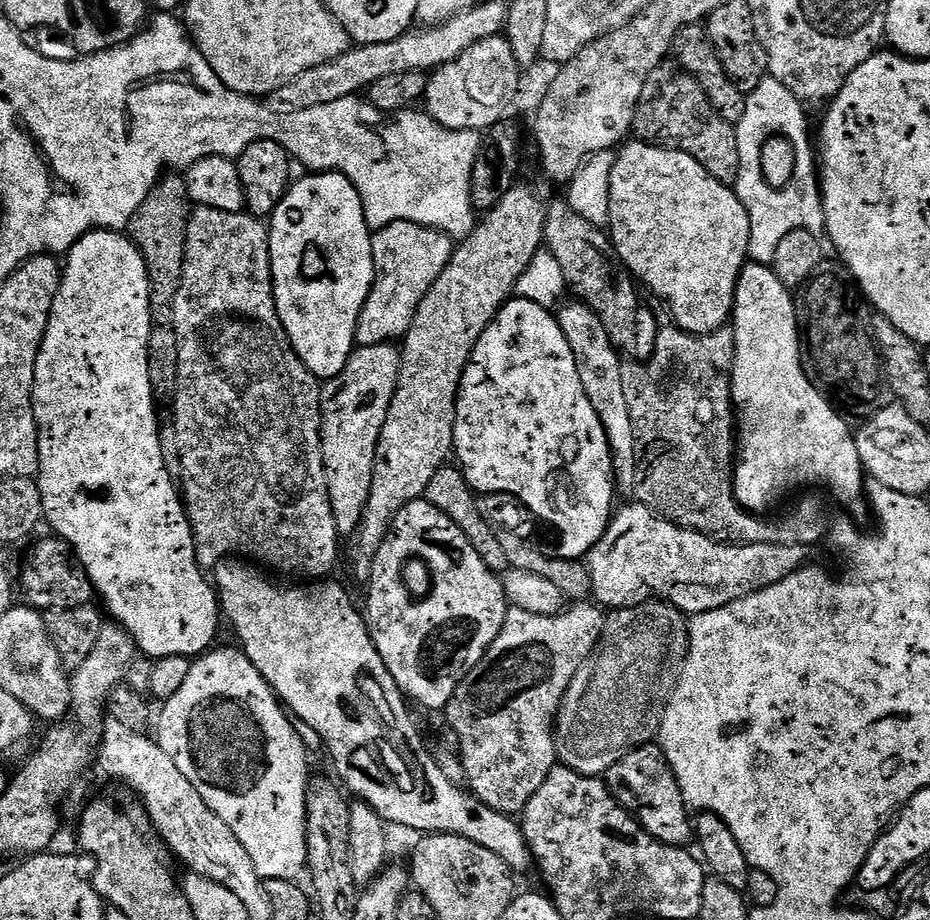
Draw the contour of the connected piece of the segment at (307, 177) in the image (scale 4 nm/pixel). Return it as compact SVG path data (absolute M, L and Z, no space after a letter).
M340 172L304 174L289 187L271 214L268 230L268 249L272 263L272 289L278 318L288 335L296 356L313 372L317 380L332 380L346 366L357 347L356 327L362 306L376 277L373 229L366 222L362 198L358 190Z

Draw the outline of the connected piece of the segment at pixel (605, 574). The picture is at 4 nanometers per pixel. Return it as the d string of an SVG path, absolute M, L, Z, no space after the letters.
M631 503L613 515L606 534L590 549L586 557L592 583L591 595L595 603L605 609L615 610L649 602L663 602L677 608L682 614L709 612L766 590L782 582L782 578L790 578L790 574L805 567L806 550L802 546L734 544L713 540L711 536L704 536L689 528L679 528L661 516L656 516L645 504Z

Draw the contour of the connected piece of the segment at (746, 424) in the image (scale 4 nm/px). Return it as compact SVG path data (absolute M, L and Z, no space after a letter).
M744 270L740 275L740 281L736 287L736 296L732 306L730 317L730 331L732 334L732 349L730 355L734 358L732 366L732 407L734 409L734 428L738 433L738 459L732 470L732 489L734 498L740 504L740 509L753 514L768 514L775 504L780 504L791 492L796 492L800 484L817 484L825 488L834 499L846 507L852 508L859 500L863 501L866 496L866 473L862 466L862 458L858 454L858 446L853 429L848 429L848 424L843 415L822 395L807 374L804 372L804 361L800 358L799 347L794 342L799 341L800 327L796 321L796 302L793 293L788 293L789 285L779 280L778 275L771 270Z

